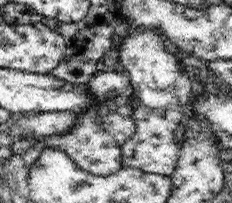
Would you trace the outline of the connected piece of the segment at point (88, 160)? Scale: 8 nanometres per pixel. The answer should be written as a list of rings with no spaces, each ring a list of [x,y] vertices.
[[[90,109],[87,113],[83,116],[83,119],[77,124],[77,129],[72,130],[66,136],[54,136],[54,138],[48,138],[48,140],[44,140],[42,142],[36,142],[35,146],[31,149],[26,150],[22,157],[24,159],[24,165],[26,168],[30,170],[34,164],[37,163],[37,160],[41,158],[41,154],[44,151],[56,151],[56,152],[64,152],[69,159],[72,159],[78,168],[82,169],[83,171],[92,173],[96,176],[110,176],[114,173],[117,173],[119,170],[122,170],[122,167],[125,165],[123,164],[123,154],[122,148],[112,139],[111,134],[108,134],[106,131],[102,130],[102,128],[98,127],[90,116],[94,114],[94,111],[100,110],[92,110]]]

